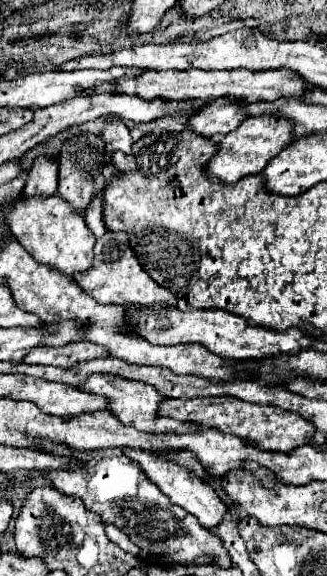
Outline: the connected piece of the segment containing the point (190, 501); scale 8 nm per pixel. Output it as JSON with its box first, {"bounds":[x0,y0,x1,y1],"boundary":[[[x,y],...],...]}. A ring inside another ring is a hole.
{"bounds":[124,448,228,532],"boundary":[[[126,448],[124,450],[144,472],[146,476],[170,498],[172,504],[178,504],[180,508],[184,508],[186,512],[190,512],[192,516],[198,518],[198,522],[214,532],[218,528],[218,524],[224,520],[224,516],[228,514],[226,512],[226,506],[224,502],[218,498],[216,490],[212,486],[208,486],[206,482],[202,482],[200,478],[194,478],[194,474],[186,474],[186,470],[178,470],[178,466],[170,466],[170,462],[162,462],[162,458],[154,458],[154,454],[146,454],[144,450],[134,450],[134,448]]]}

